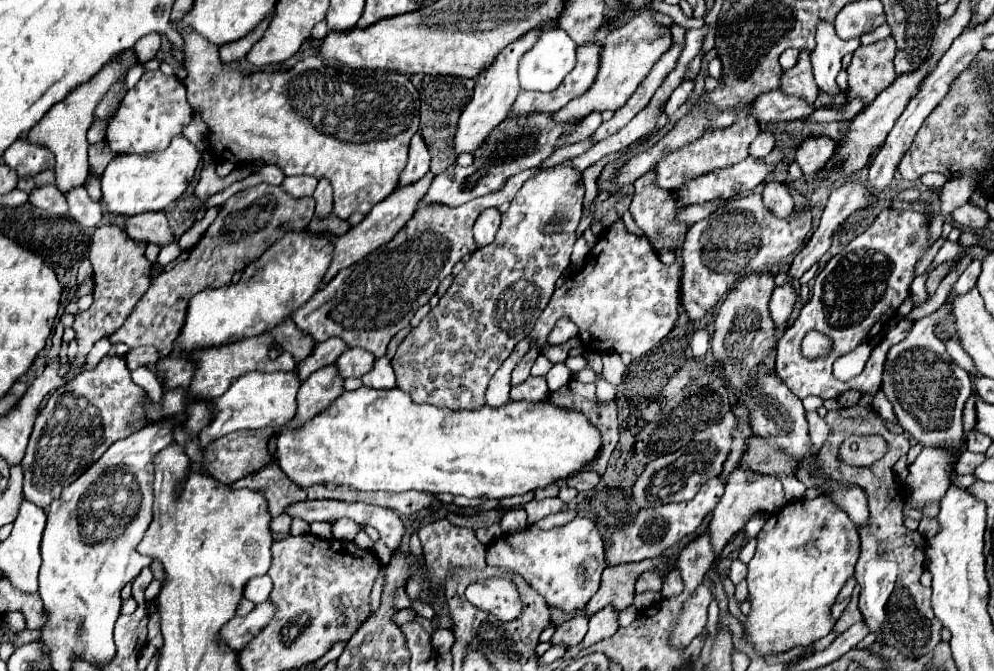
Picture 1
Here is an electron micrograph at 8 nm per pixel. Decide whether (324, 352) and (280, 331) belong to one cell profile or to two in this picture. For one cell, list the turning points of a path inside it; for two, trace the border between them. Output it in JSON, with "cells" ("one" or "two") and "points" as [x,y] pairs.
{"cells":"two","points":[[296,364],[306,361],[307,357],[309,357],[309,355],[313,353],[315,347],[318,344]]}

